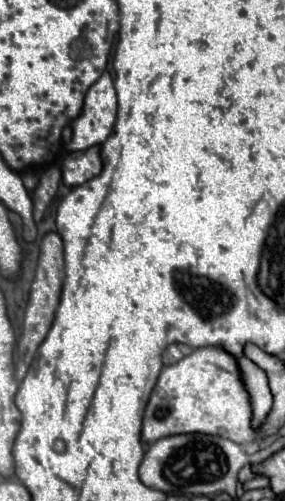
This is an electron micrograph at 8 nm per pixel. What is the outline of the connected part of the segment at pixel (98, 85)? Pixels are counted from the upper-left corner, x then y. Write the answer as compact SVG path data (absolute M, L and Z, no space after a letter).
M106 71L88 89L82 113L72 121L72 141L68 151L82 151L92 145L104 143L116 121L116 91L113 79Z

